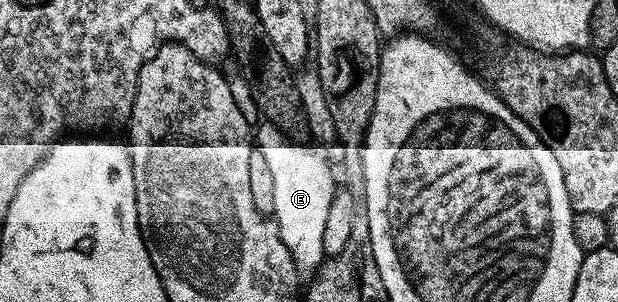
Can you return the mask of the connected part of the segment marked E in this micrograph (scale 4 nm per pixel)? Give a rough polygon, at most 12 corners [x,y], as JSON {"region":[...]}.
{"region":[[272,124],[255,148],[275,179],[272,217],[298,271],[326,257],[330,163]]}

